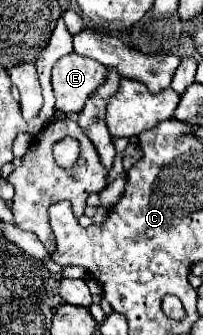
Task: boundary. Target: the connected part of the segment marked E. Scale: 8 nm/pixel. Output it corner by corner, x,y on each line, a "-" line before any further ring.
70,52
62,56
52,68
52,88
56,96
56,108
64,114
80,112
86,100
96,92
108,76
108,68
100,62

